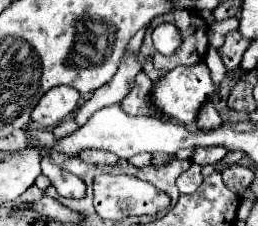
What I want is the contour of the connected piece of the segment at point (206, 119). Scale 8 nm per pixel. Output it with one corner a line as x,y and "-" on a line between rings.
207,105
207,109
203,109
203,113
199,113
199,121
195,121
195,125
201,129
201,131
211,131
211,129
217,129
223,125
217,109
213,105

